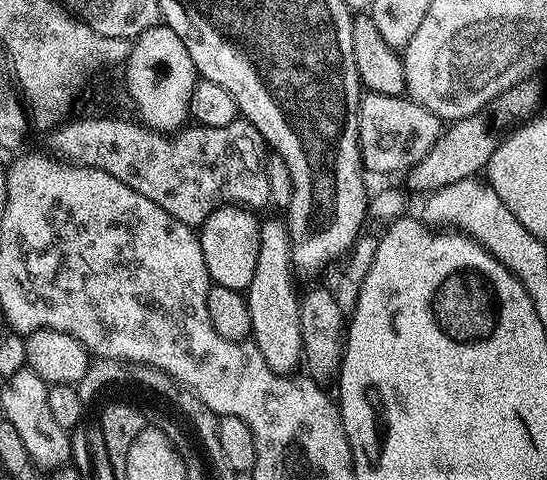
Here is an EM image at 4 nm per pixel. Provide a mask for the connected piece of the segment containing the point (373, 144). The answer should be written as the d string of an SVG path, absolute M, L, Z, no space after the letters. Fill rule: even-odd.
M364 93L359 99L359 157L363 159L364 171L375 174L406 172L433 148L441 133L441 120L429 108L407 96L398 94Z

